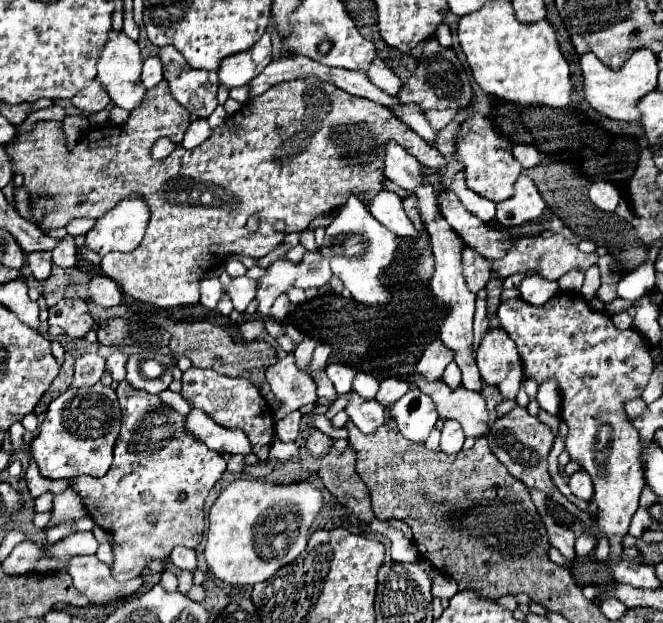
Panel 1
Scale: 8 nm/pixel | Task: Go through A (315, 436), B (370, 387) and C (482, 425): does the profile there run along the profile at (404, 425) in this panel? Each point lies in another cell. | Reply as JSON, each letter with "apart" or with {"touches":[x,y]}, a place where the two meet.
{"A":"apart","B":"apart","C":{"touches":[428,396]}}

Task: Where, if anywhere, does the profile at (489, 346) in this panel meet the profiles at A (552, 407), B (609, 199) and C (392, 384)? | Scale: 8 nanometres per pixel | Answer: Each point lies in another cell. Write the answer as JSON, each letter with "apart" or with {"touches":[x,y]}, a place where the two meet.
{"A":"apart","B":"apart","C":"apart"}

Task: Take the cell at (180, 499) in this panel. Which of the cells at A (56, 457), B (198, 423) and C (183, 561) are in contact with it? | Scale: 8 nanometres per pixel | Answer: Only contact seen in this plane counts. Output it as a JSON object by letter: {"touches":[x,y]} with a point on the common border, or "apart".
{"A":{"touches":[113,446]},"B":{"touches":[199,440]},"C":{"touches":[180,545]}}

